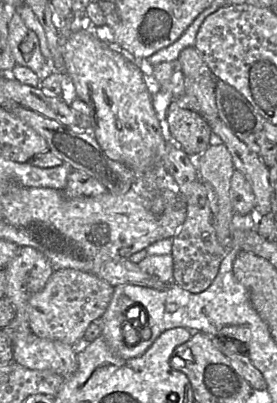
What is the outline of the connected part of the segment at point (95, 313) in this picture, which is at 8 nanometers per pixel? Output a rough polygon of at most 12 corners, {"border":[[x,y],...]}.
{"border":[[54,270],[27,305],[28,329],[77,346],[114,287]]}

